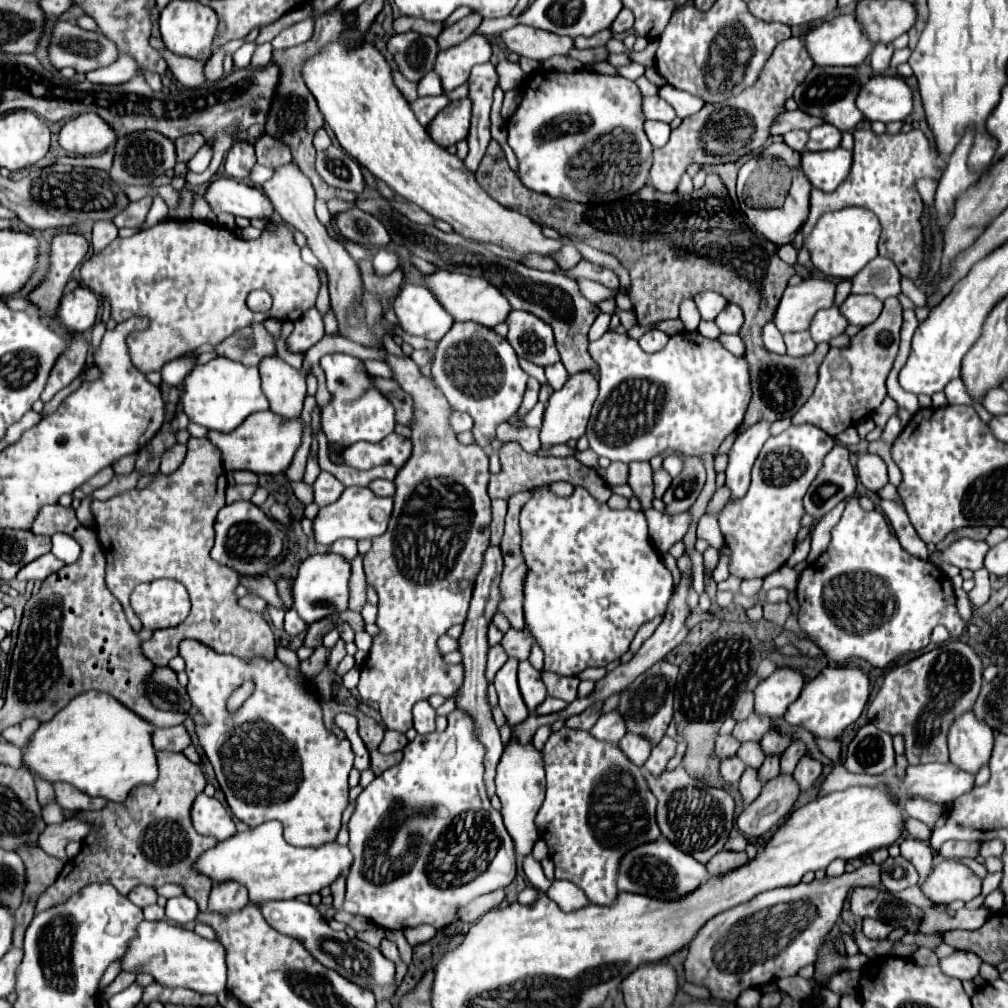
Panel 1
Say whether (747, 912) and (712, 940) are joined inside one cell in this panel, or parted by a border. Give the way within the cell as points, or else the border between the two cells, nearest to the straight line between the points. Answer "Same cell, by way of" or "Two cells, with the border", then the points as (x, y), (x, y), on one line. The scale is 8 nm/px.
Same cell, by way of (728, 921)

